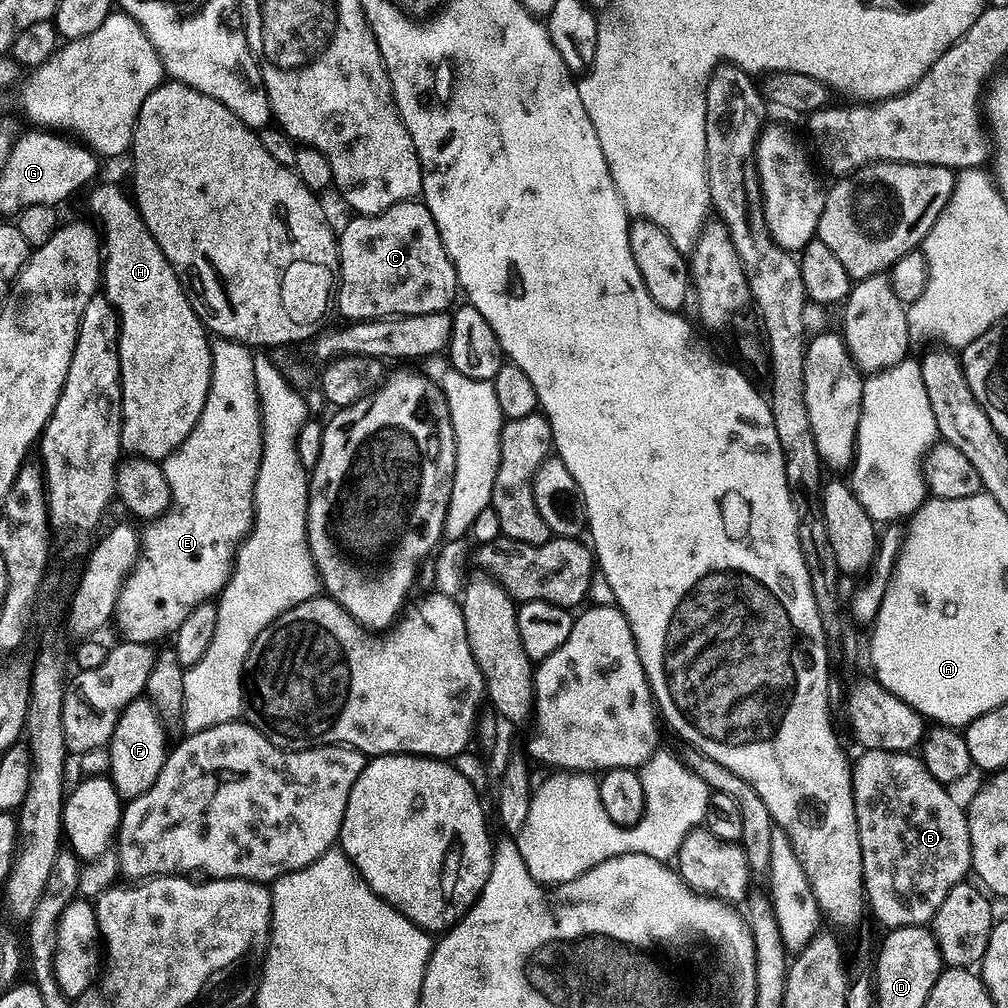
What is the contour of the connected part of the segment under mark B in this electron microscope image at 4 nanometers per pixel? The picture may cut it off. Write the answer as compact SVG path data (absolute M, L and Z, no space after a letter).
M870 748L859 753L861 756L854 760L852 769L852 797L854 798L854 810L856 811L856 829L858 830L858 842L860 843L861 874L863 876L863 893L866 895L868 906L872 906L872 912L880 924L885 924L885 929L905 928L906 926L927 925L936 916L938 906L946 902L946 894L954 890L956 884L969 875L972 867L972 847L970 846L970 830L968 829L968 818L962 804L959 804L951 796L949 789L939 784L926 770L923 759L912 752L887 752Z

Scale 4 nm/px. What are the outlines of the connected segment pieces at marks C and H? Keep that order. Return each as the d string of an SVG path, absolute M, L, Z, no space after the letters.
M415 199L404 200L401 204L390 206L385 212L379 212L377 216L356 214L351 218L353 220L338 232L340 272L338 268L338 287L334 292L334 308L345 316L345 321L382 320L385 316L417 316L453 307L454 284L450 279L450 265L442 255L437 233L432 229L432 215L423 203Z
M97 183L91 189L93 192L88 196L88 208L100 219L100 224L104 227L104 236L102 232L102 292L108 303L115 309L118 317L116 355L120 359L120 402L118 405L121 414L120 447L129 457L160 462L167 458L188 437L190 430L194 430L194 422L198 422L198 414L202 414L202 406L206 406L206 394L210 390L210 374L212 373L210 333L192 308L192 303L188 301L187 292L185 292L183 285L176 277L176 272L168 265L168 259L161 254L160 248L148 233L147 228L144 226L144 220L140 217L139 210L136 209L135 203L126 195L125 189L123 192L116 184L99 184Z

